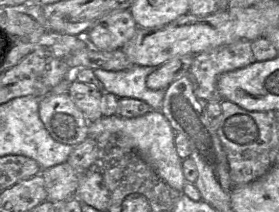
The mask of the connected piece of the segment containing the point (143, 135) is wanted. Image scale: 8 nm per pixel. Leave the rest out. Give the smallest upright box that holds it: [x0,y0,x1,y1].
[88,110,187,192]

